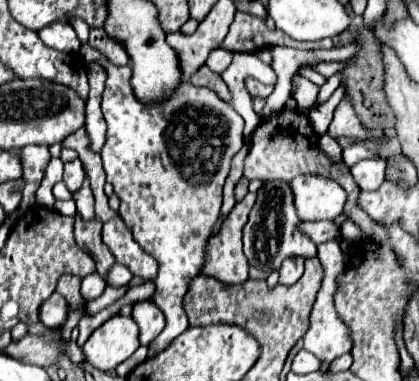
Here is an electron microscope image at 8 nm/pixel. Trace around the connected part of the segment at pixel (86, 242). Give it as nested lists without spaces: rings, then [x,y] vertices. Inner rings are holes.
[[[75,215],[75,239],[77,245],[87,251],[95,263],[97,263],[97,273],[105,279],[109,269],[113,267],[115,259],[111,255],[111,251],[107,249],[107,245],[101,241],[101,219],[93,217],[91,221],[83,221],[81,215]]]

